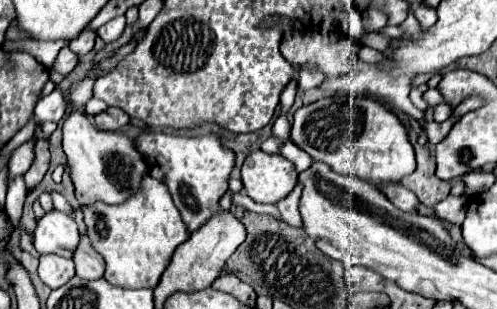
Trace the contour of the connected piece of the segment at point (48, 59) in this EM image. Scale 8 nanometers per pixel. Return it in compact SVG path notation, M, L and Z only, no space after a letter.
M22 41L22 47L24 51L32 53L36 59L42 61L42 65L46 67L52 67L58 51L62 49L62 45L56 45L56 43L40 43L40 41Z

